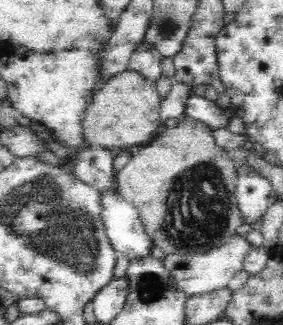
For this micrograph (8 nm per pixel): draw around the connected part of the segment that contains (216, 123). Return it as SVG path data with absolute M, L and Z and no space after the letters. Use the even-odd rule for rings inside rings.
M195 93L191 94L185 112L189 117L206 123L213 130L225 129L233 116L229 107L221 109L215 100Z

